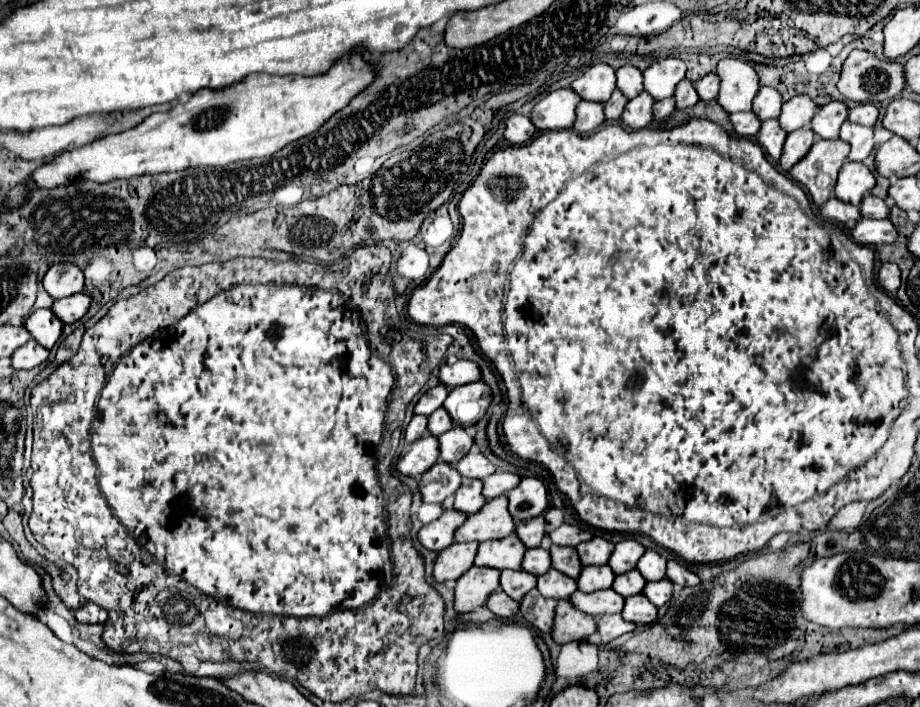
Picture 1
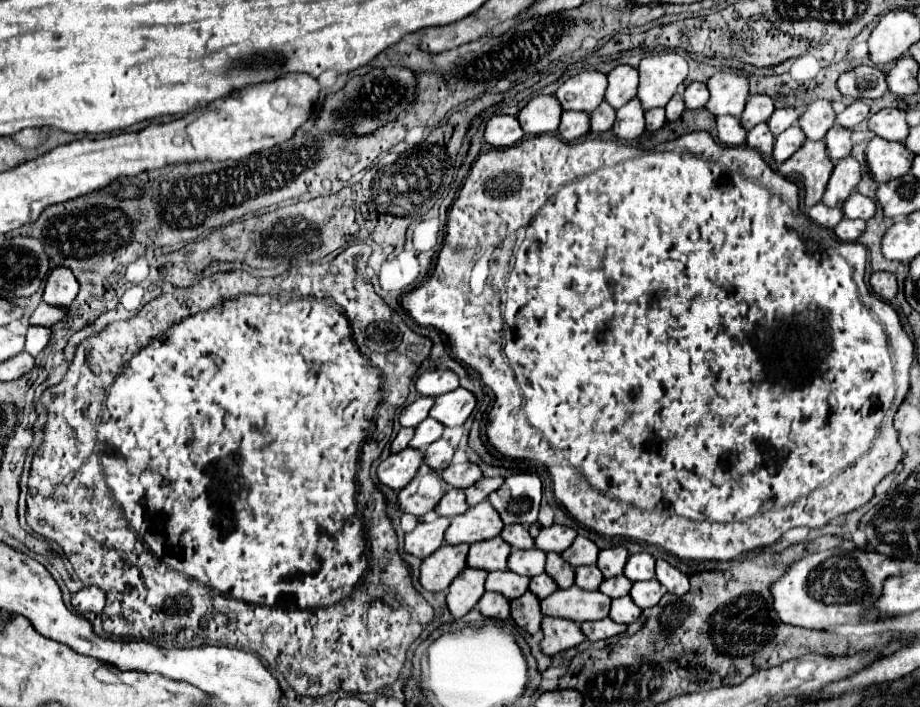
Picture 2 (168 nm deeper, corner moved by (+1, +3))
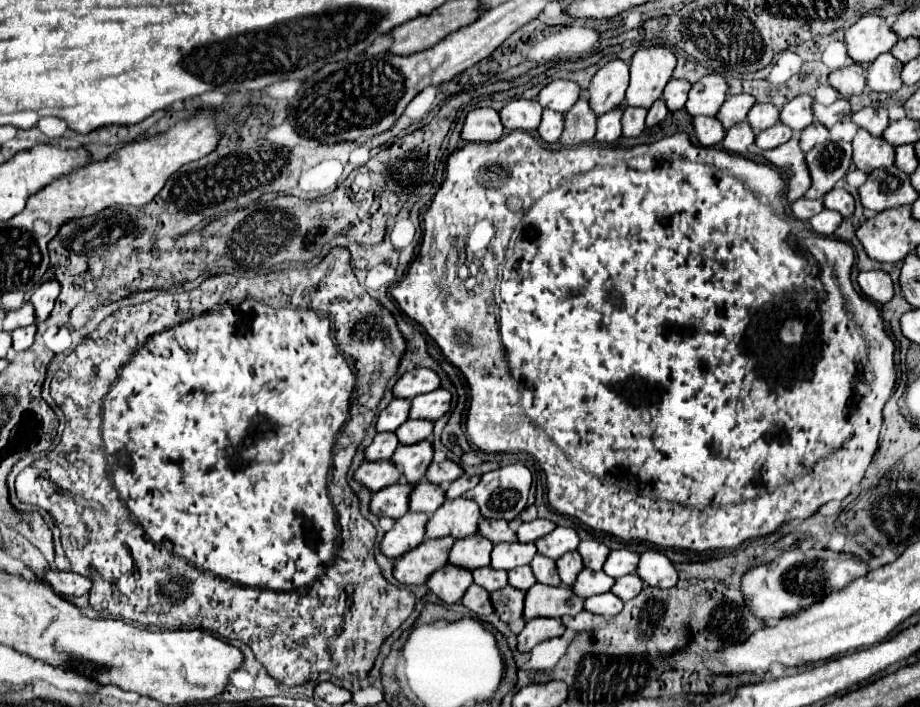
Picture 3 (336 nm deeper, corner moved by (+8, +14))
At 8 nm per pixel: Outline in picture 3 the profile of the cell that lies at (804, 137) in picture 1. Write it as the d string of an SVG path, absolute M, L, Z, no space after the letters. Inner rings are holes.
M778 122L776 126L772 126L772 128L756 134L756 142L754 142L754 144L756 144L760 150L772 150L772 148L788 142L788 140L792 138L792 134L794 134L794 132L792 132L788 126L782 126L782 124Z

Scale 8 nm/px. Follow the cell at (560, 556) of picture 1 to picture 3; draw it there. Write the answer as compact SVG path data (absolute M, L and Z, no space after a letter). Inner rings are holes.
M536 554L534 560L530 562L530 568L536 576L536 582L546 584L546 586L560 586L560 578L556 574L556 562L552 558L546 558L542 554Z

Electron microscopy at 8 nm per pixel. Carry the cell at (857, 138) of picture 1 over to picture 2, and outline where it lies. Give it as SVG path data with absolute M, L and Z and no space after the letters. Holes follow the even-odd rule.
M835 125L835 127L831 127L831 129L827 131L827 135L825 135L825 143L827 143L829 157L831 157L833 161L851 155L851 149L853 149L851 133L853 133L853 131L843 129L841 125Z

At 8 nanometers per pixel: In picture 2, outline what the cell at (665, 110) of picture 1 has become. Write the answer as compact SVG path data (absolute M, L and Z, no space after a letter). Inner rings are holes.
M655 107L645 111L645 121L647 121L647 131L655 131L665 123L665 109L663 107Z

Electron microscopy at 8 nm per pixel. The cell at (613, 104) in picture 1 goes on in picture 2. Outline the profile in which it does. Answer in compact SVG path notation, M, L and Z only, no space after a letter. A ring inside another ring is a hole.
M603 101L591 113L591 131L593 133L603 133L603 131L613 127L613 121L615 121L615 109L611 109L611 105L607 105L607 101Z

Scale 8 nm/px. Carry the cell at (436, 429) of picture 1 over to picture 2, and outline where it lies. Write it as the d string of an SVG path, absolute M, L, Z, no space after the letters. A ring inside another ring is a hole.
M427 417L417 429L415 429L415 437L411 439L411 447L415 449L427 449L427 445L431 445L433 441L437 441L443 435L443 425L431 417Z

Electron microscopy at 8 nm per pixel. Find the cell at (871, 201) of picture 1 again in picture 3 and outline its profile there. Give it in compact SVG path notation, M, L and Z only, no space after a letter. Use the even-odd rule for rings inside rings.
M832 188L832 190L824 196L824 208L836 210L836 212L840 212L844 218L848 218L848 216L852 216L852 212L854 212L854 198L852 198L844 188Z

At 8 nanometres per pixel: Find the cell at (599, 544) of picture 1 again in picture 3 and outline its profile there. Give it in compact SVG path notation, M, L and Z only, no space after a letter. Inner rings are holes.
M558 526L552 534L548 534L544 538L538 538L534 544L538 548L538 554L548 556L552 560L558 560L560 554L576 550L578 544L580 544L580 538L578 538L578 534L576 534L574 528L562 528L562 526Z

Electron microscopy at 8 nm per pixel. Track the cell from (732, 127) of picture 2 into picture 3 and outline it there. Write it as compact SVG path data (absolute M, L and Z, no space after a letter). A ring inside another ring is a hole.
M696 116L696 118L692 118L692 126L694 126L694 132L696 132L700 146L706 146L706 148L720 144L724 134L726 134L724 128L720 126L720 122L714 116L712 118Z

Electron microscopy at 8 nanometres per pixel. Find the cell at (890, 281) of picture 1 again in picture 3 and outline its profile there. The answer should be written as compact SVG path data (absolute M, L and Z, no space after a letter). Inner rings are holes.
M872 270L872 272L860 272L858 274L858 286L862 290L862 296L878 306L884 306L886 302L892 300L892 280L886 272L882 270Z

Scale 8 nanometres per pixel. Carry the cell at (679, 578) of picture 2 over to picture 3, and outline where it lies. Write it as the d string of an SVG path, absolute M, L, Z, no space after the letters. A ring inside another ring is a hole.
M646 550L640 556L636 574L642 578L642 582L656 588L672 588L678 582L672 562L658 550Z

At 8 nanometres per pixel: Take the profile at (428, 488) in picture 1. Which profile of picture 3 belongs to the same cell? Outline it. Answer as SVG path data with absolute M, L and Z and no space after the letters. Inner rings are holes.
M398 482L398 484L392 484L392 486L372 494L370 512L376 516L388 516L388 518L398 520L400 516L404 516L408 512L410 490L412 490L412 486L408 486L406 482Z

